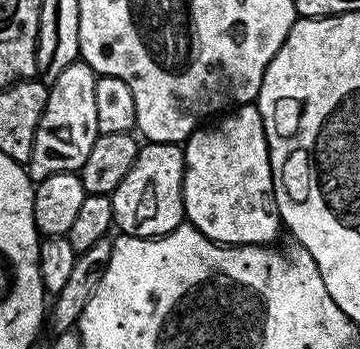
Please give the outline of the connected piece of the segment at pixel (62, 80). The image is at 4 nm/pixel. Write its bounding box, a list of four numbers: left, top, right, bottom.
[25,61,99,181]

